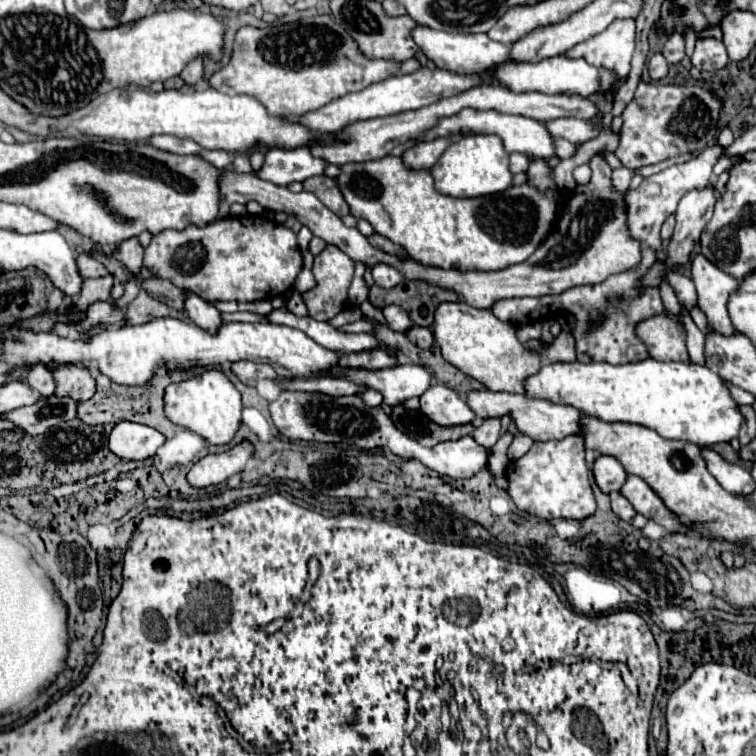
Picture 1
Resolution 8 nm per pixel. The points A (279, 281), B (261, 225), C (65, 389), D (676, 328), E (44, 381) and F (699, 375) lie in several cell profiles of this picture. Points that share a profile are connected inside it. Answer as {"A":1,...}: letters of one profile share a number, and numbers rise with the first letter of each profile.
{"A":1,"B":1,"C":2,"D":3,"E":4,"F":5}

